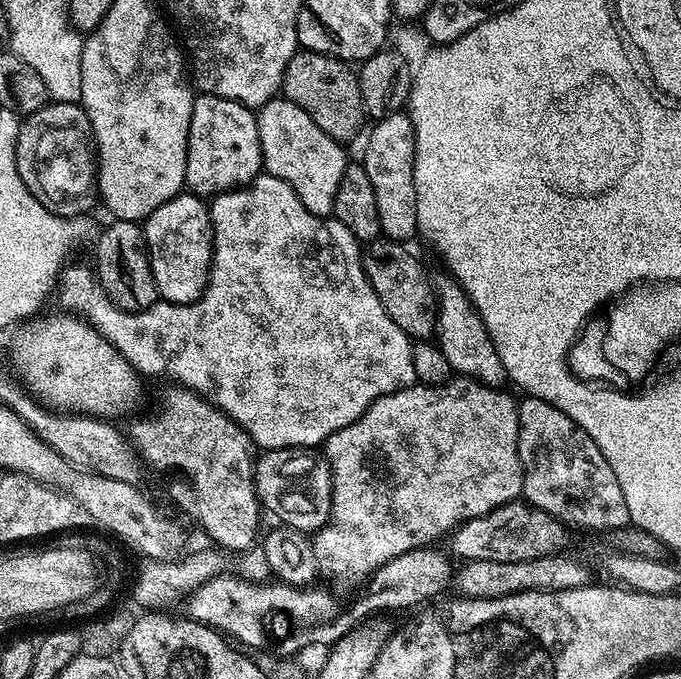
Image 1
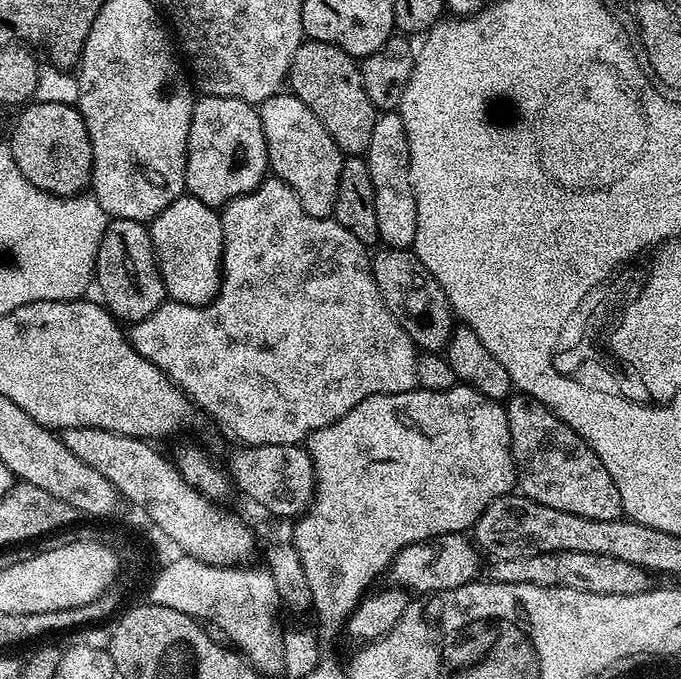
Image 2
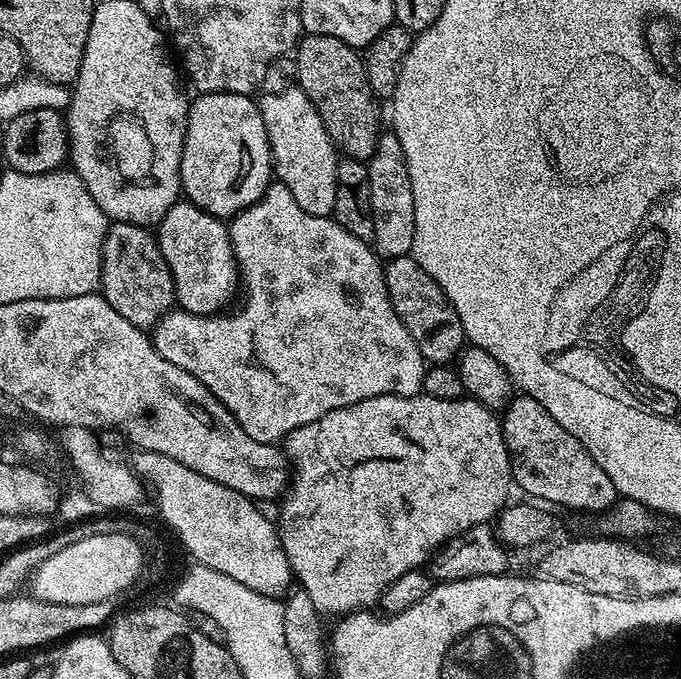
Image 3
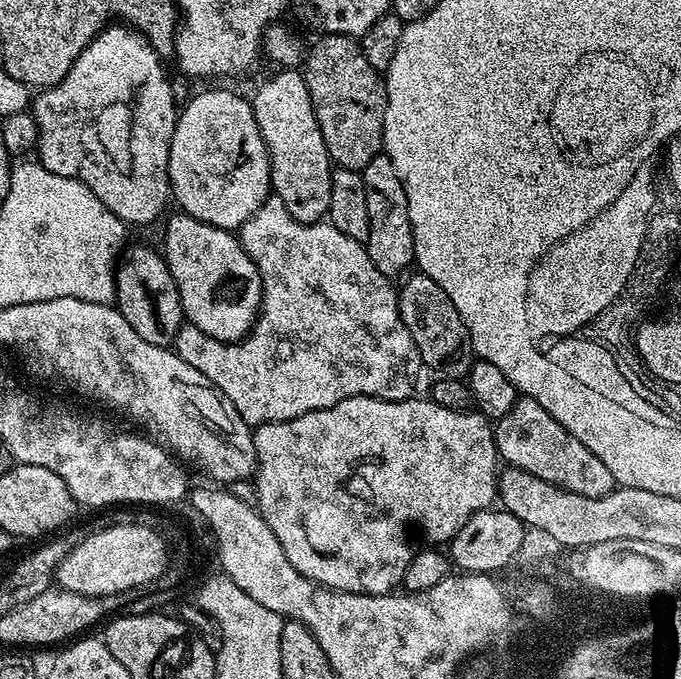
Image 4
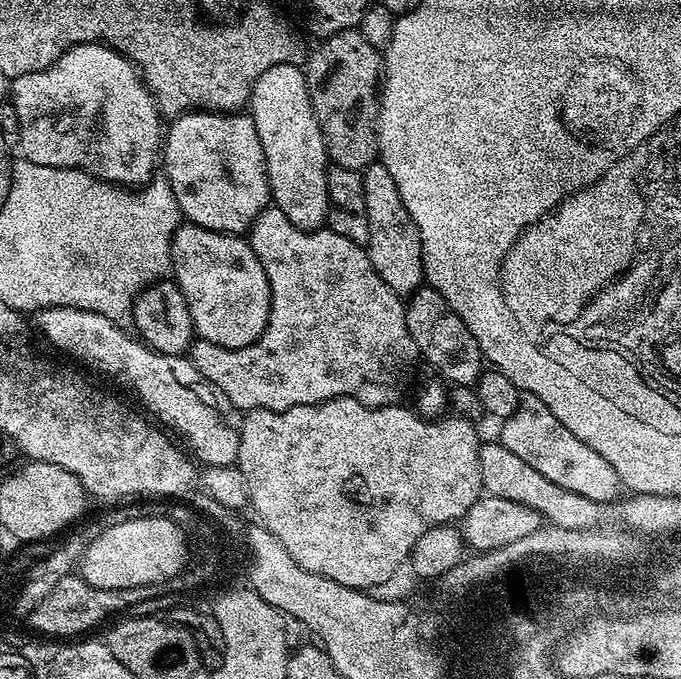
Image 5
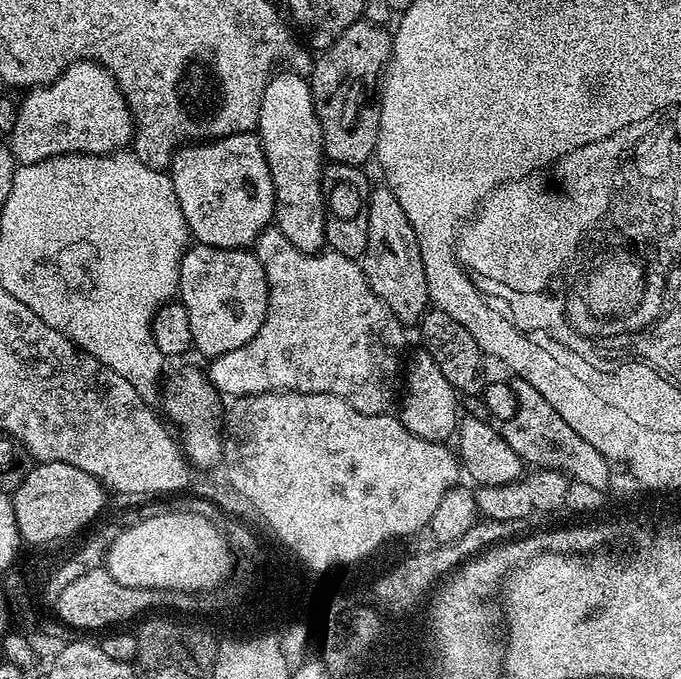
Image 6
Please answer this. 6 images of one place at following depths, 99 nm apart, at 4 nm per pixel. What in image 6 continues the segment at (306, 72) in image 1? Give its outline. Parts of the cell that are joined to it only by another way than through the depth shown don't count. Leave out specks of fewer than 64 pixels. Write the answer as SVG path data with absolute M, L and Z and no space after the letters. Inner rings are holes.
M361 18L317 55L320 57L310 75L312 101L324 136L324 154L333 164L364 166L376 155L380 129L378 81L392 59L392 38L388 28L379 28Z

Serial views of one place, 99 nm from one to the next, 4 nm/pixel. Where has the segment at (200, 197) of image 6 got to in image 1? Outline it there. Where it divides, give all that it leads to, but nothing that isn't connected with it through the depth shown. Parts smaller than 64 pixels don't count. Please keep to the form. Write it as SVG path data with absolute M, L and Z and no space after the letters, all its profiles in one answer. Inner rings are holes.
M200 94L193 99L184 175L187 191L193 196L211 198L242 188L261 175L263 163L253 109L221 96Z

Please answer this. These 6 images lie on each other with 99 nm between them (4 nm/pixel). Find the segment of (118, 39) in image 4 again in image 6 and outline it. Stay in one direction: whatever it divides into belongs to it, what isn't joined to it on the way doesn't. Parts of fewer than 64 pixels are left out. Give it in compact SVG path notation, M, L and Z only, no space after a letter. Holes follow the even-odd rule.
M78 60L75 64L70 65L57 80L51 80L49 84L42 84L38 88L34 88L23 93L24 101L19 101L16 109L16 121L14 122L14 130L7 137L6 143L12 150L13 161L17 165L22 164L43 164L45 162L55 161L57 158L68 158L71 152L85 152L88 158L94 156L107 156L111 153L127 149L134 140L134 121L132 112L128 108L126 98L122 94L122 90L118 86L118 82L113 78L107 70L100 64L95 64L93 60Z

